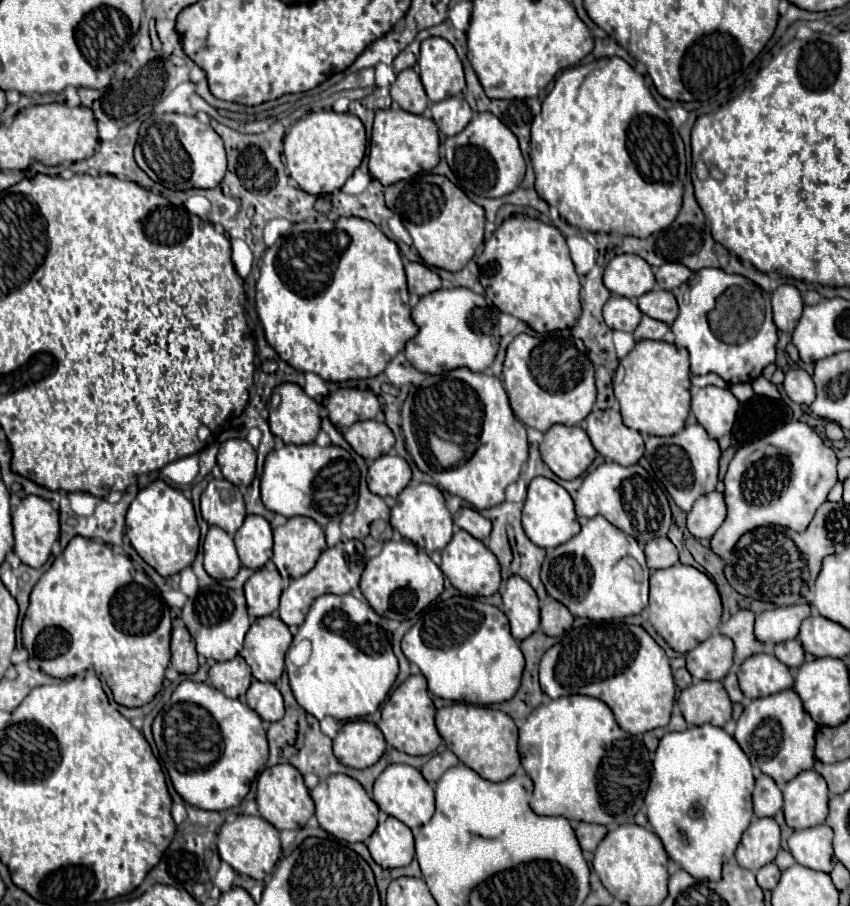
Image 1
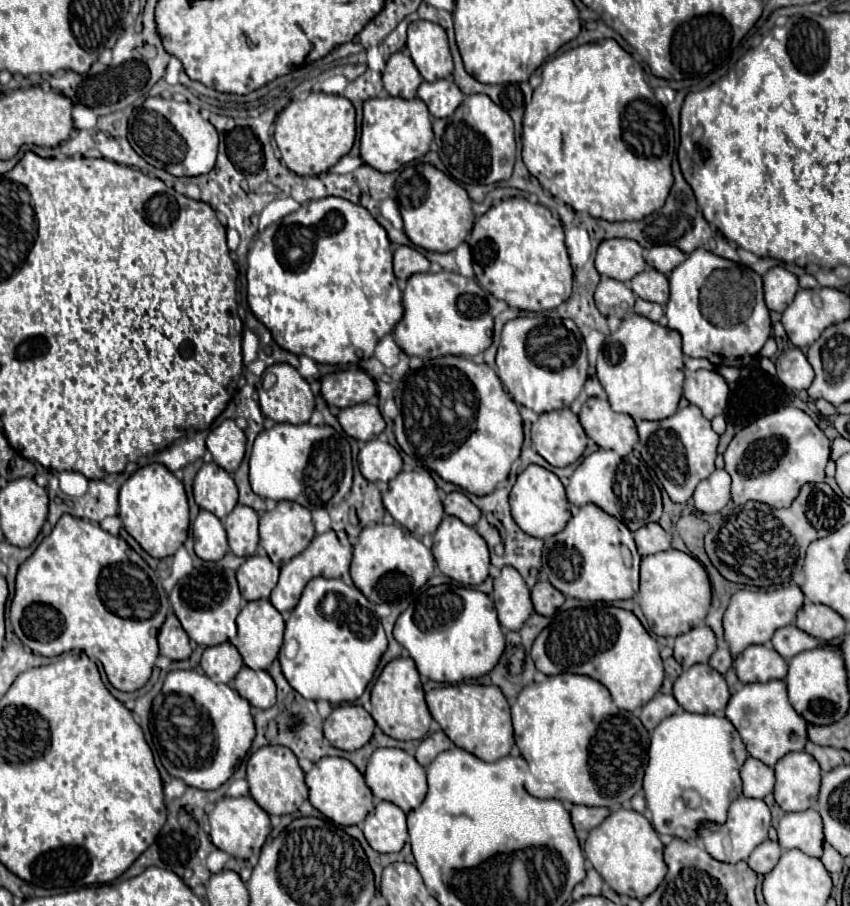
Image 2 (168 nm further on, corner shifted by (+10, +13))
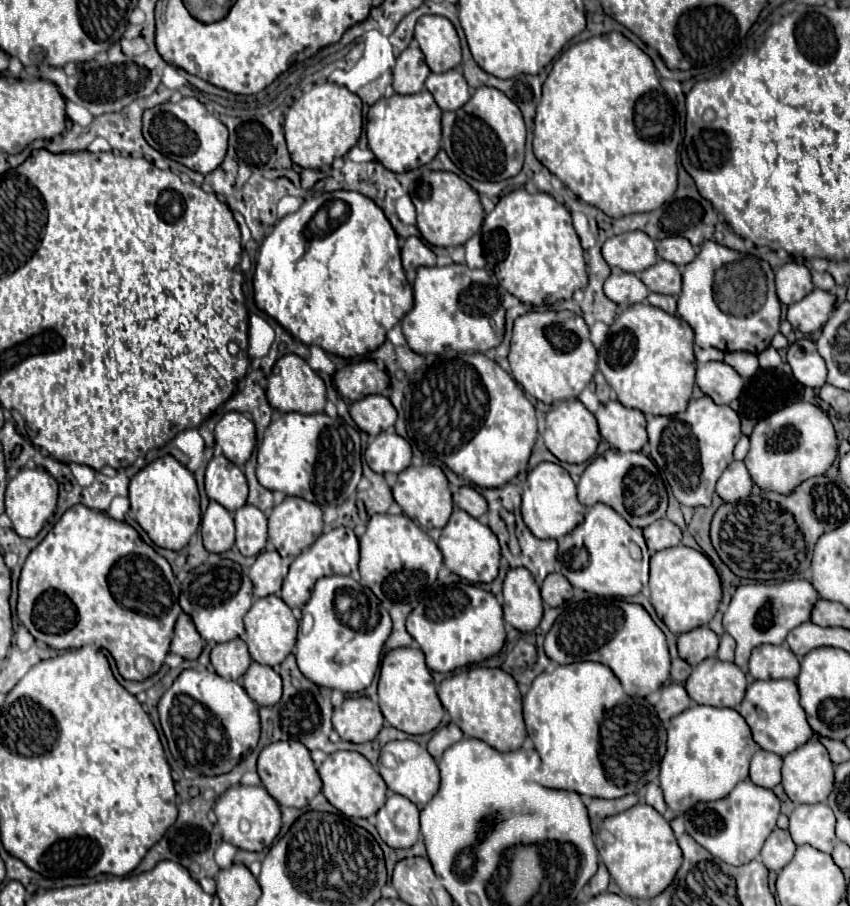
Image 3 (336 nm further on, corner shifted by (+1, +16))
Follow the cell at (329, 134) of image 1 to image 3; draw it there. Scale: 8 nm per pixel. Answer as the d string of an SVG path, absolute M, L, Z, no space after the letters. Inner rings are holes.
M322 82L314 84L310 92L306 92L302 98L298 98L284 118L284 134L286 144L292 160L300 168L322 168L322 164L332 164L336 158L342 158L352 146L356 146L358 136L362 132L362 102L360 98L350 92L346 86L338 86L334 82Z

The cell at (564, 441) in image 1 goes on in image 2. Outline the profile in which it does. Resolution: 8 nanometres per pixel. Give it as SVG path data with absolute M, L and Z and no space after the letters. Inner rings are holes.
M569 407L539 415L533 423L531 439L535 451L553 467L571 465L587 447L587 435Z

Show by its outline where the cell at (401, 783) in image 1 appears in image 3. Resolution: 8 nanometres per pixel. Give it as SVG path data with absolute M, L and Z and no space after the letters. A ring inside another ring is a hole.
M394 740L394 742L388 742L382 752L390 754L396 762L396 766L384 766L382 762L378 764L378 772L380 776L384 778L386 786L400 794L400 796L406 796L408 800L412 800L416 806L426 806L432 796L438 792L440 788L440 776L438 776L438 766L436 766L436 760L428 754L428 750L424 746L420 746L418 742L414 740Z

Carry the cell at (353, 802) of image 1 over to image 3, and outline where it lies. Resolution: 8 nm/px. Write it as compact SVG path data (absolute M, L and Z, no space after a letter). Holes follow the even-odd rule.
M340 750L330 754L322 766L318 768L318 774L322 778L322 792L326 800L338 808L344 816L350 818L370 818L374 816L386 802L386 784L382 776L374 770L374 766L360 754L360 752L350 752L350 750Z

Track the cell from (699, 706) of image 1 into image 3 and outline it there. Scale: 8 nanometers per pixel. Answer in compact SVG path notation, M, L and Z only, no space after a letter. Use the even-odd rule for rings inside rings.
M718 658L702 660L686 680L688 696L698 704L738 708L746 692L746 674L734 664Z

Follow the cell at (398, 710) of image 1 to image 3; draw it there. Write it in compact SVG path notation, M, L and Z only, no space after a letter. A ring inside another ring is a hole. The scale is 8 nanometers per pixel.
M394 648L382 658L380 666L380 680L378 680L378 696L380 696L380 710L384 718L398 730L406 734L426 734L432 732L442 716L444 706L436 694L434 678L424 662L420 648Z

